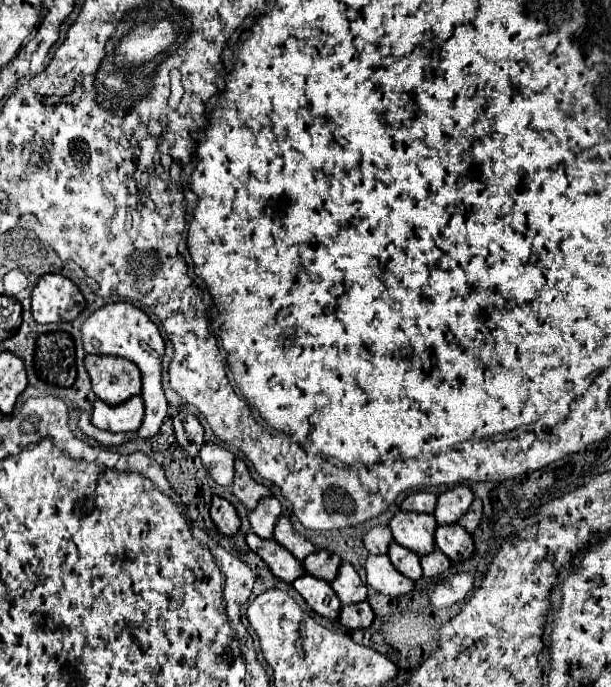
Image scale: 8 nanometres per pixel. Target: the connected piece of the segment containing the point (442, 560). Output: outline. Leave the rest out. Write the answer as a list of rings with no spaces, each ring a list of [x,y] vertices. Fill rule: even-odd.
[[[435,549],[429,555],[421,557],[421,567],[423,567],[423,575],[425,577],[435,577],[435,575],[447,571],[449,565],[451,565],[449,557],[445,557],[439,549]]]

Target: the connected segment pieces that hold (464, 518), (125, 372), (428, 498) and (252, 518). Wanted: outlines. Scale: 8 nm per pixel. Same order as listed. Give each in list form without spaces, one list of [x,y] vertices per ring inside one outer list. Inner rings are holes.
[[[475,499],[473,503],[471,503],[471,507],[469,507],[469,511],[467,513],[463,513],[461,515],[461,519],[457,521],[459,525],[463,525],[469,533],[473,533],[475,531],[475,527],[479,525],[479,521],[481,521],[481,501],[479,499]]]
[[[87,355],[85,367],[95,395],[105,403],[117,405],[129,397],[141,395],[141,373],[135,363],[121,357]]]
[[[417,491],[405,497],[401,503],[401,511],[417,511],[417,513],[433,513],[437,497],[427,491]]]
[[[263,497],[257,503],[257,509],[249,511],[249,523],[253,533],[257,533],[263,539],[273,537],[273,525],[277,523],[277,517],[281,515],[281,505],[275,497]]]

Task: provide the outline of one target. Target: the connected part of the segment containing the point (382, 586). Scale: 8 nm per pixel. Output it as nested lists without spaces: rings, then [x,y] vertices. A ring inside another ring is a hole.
[[[369,555],[365,563],[365,571],[367,571],[367,585],[371,585],[379,593],[399,597],[413,589],[413,581],[403,577],[393,567],[387,555]]]

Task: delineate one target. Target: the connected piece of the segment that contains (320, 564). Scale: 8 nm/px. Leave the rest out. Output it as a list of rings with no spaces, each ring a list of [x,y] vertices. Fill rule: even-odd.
[[[319,549],[311,555],[307,555],[305,561],[303,561],[303,567],[309,575],[325,579],[325,581],[333,581],[333,577],[337,575],[339,565],[341,565],[339,555],[335,555],[331,551],[325,551],[325,549]]]

